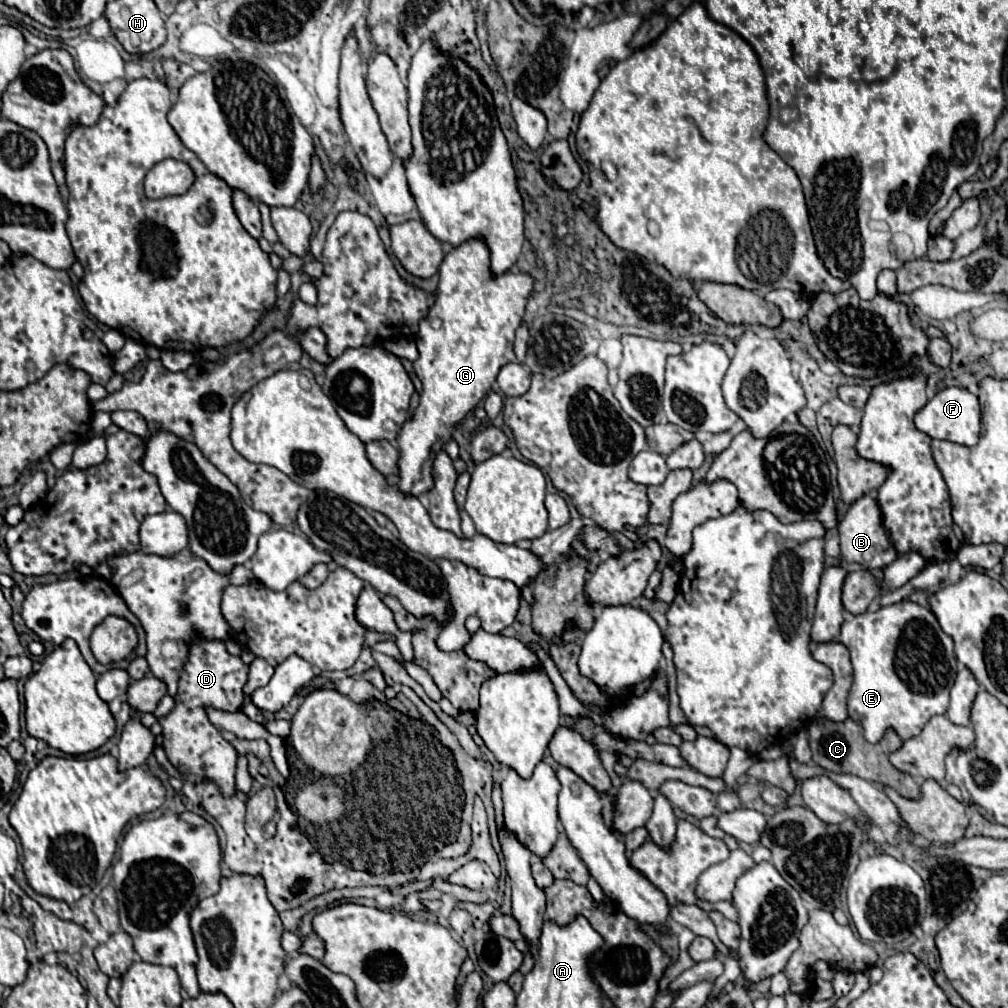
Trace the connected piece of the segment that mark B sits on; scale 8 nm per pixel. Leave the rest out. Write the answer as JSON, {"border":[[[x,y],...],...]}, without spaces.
{"border":[[[863,495],[849,507],[847,515],[839,523],[839,547],[841,547],[843,561],[857,563],[867,571],[887,567],[889,563],[893,563],[897,559],[897,553],[895,553],[885,529],[881,527],[881,511],[873,497]]]}

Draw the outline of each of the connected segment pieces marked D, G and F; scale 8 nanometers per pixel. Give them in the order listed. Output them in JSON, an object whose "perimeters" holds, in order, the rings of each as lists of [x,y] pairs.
{"perimeters":[[[[195,633],[195,639],[189,645],[187,661],[181,671],[179,691],[173,697],[175,707],[169,715],[161,717],[159,723],[163,727],[163,749],[167,759],[181,775],[199,775],[199,779],[211,779],[225,797],[233,797],[237,793],[235,787],[235,771],[239,753],[235,747],[225,741],[219,729],[207,719],[207,707],[215,707],[221,711],[239,711],[243,707],[243,685],[247,681],[249,667],[241,661],[241,657],[231,655],[225,649],[225,643],[219,639],[201,639]]],[[[479,239],[455,247],[443,259],[439,275],[435,305],[431,307],[429,317],[419,323],[417,333],[419,359],[413,363],[413,369],[423,383],[421,401],[397,435],[397,489],[413,497],[425,495],[433,487],[437,443],[443,439],[445,445],[453,439],[455,427],[491,391],[499,369],[515,361],[515,329],[521,325],[527,295],[533,289],[533,279],[525,273],[509,271],[491,279],[489,251]]],[[[947,387],[941,389],[917,415],[915,415],[915,427],[923,433],[927,433],[931,439],[941,441],[953,441],[965,447],[975,447],[979,441],[979,401],[973,393],[961,387]]]]}

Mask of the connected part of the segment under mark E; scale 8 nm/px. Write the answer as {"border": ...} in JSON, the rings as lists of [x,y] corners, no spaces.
{"border":[[[913,601],[881,607],[879,611],[865,611],[861,615],[847,617],[847,621],[841,625],[841,635],[837,641],[849,649],[853,665],[853,685],[847,697],[847,711],[849,717],[863,727],[863,737],[869,743],[879,743],[889,729],[893,729],[903,741],[913,739],[919,735],[919,731],[923,731],[929,717],[945,715],[949,707],[949,689],[957,675],[957,659],[953,661],[951,637],[943,633],[931,611]]]}

